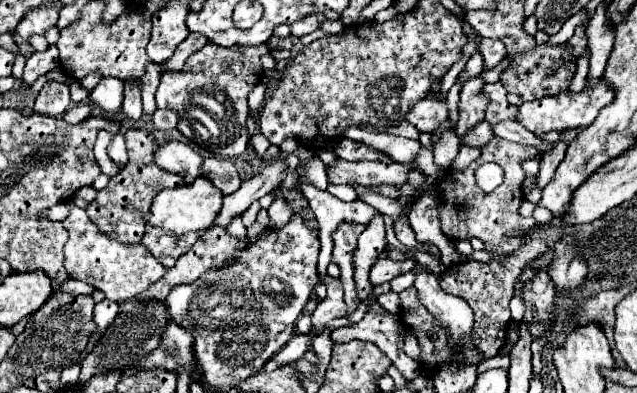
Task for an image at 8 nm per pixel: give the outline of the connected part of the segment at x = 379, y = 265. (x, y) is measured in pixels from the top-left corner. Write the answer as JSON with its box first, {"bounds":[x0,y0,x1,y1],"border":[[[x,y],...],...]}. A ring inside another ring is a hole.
{"bounds":[370,258,414,286],"border":[[[380,258],[376,262],[376,266],[370,270],[370,284],[372,286],[380,286],[384,282],[390,282],[392,278],[406,274],[414,268],[414,262],[406,260],[406,262],[394,262],[390,258]]]}

